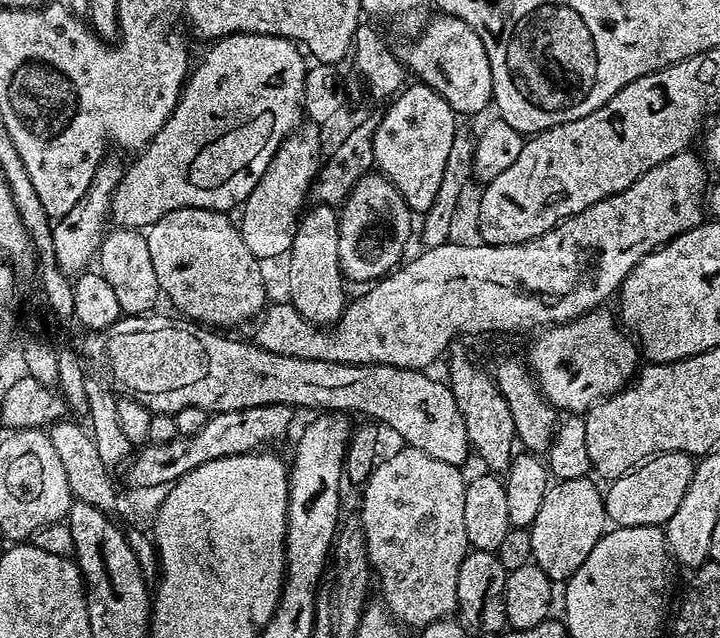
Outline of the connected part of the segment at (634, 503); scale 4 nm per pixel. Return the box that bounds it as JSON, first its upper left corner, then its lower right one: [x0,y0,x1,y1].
[603,452,696,528]

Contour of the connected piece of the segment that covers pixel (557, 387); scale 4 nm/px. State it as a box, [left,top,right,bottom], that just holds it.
[526,310,642,414]

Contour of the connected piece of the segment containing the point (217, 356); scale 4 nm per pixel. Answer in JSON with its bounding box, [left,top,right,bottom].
[103,314,470,466]

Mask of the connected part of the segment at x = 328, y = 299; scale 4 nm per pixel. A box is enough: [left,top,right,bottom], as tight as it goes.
[288,204,346,326]

